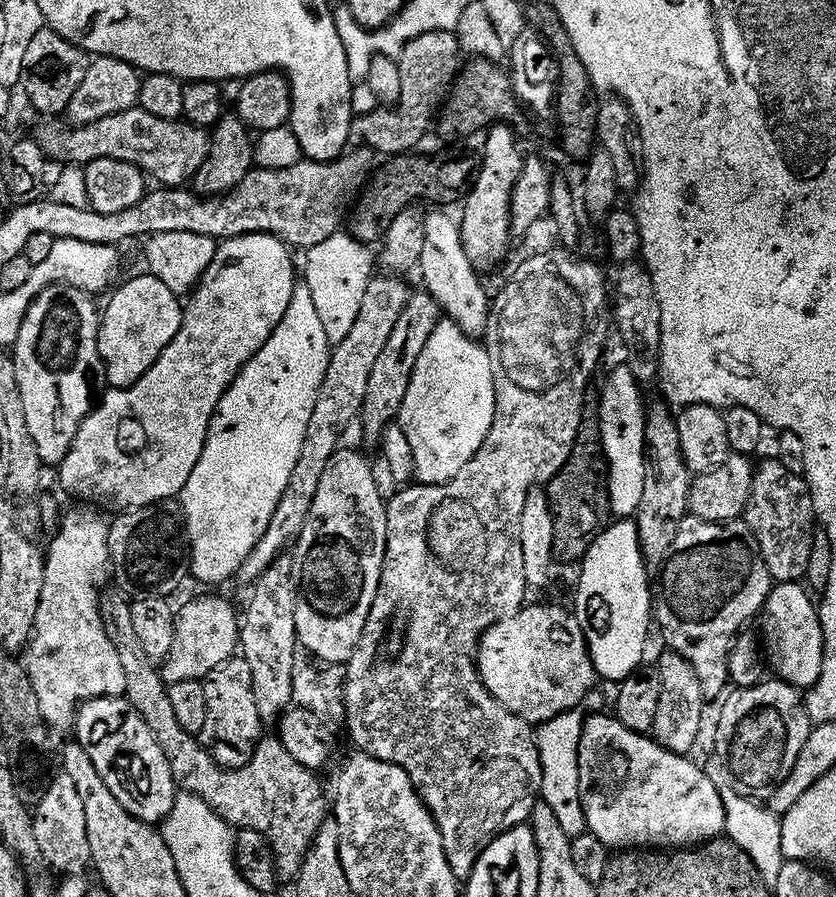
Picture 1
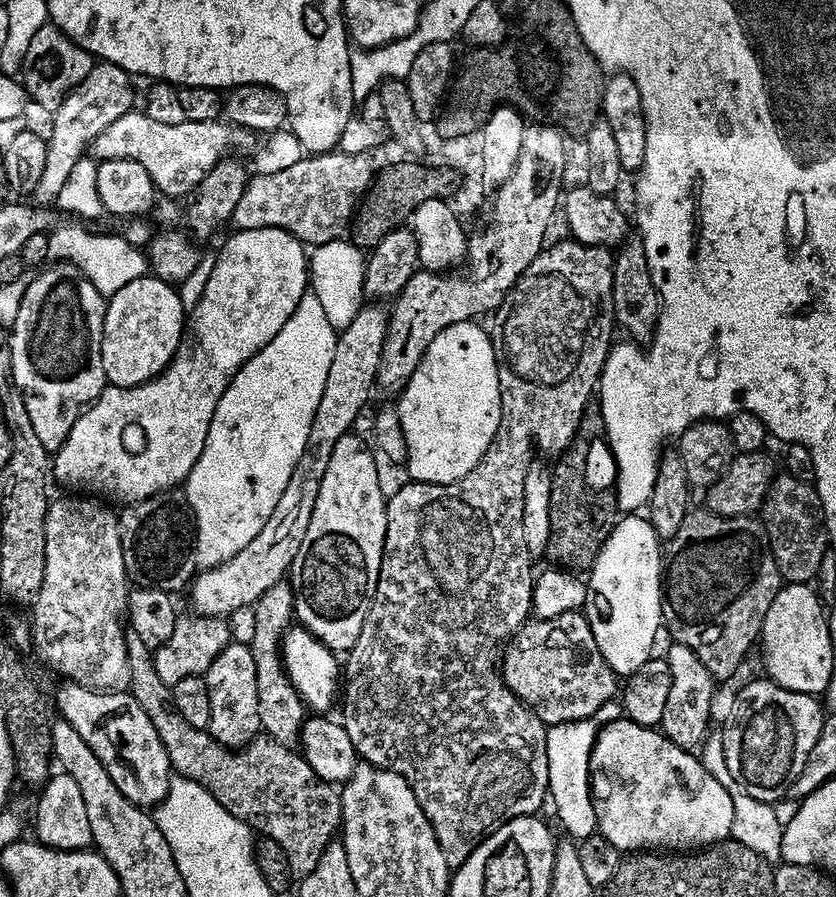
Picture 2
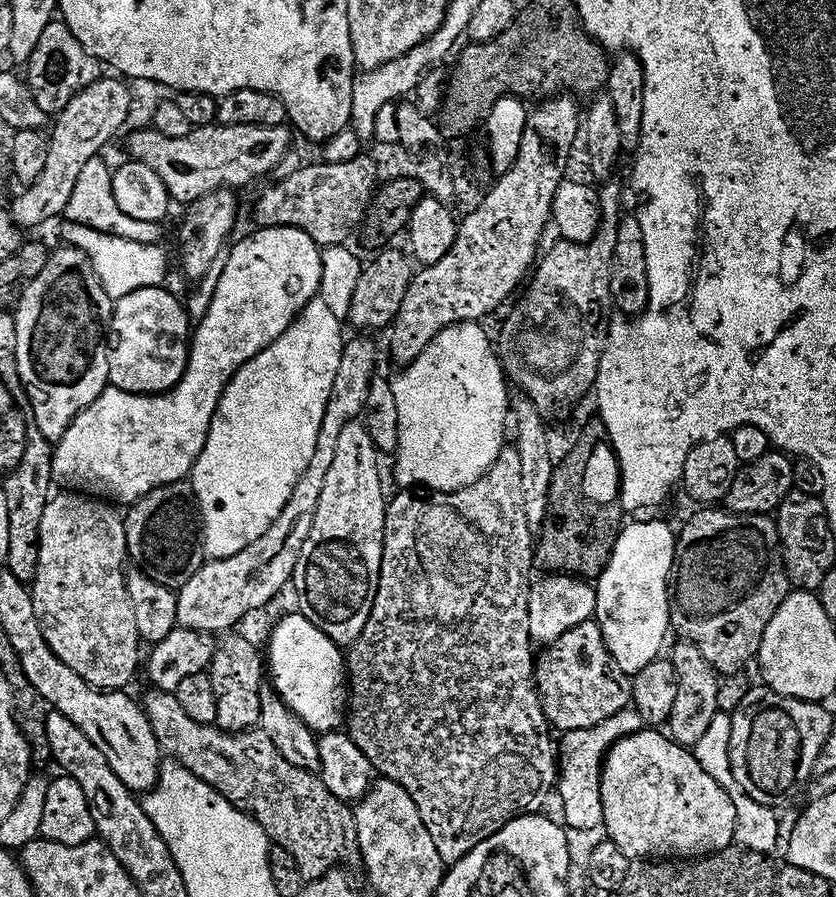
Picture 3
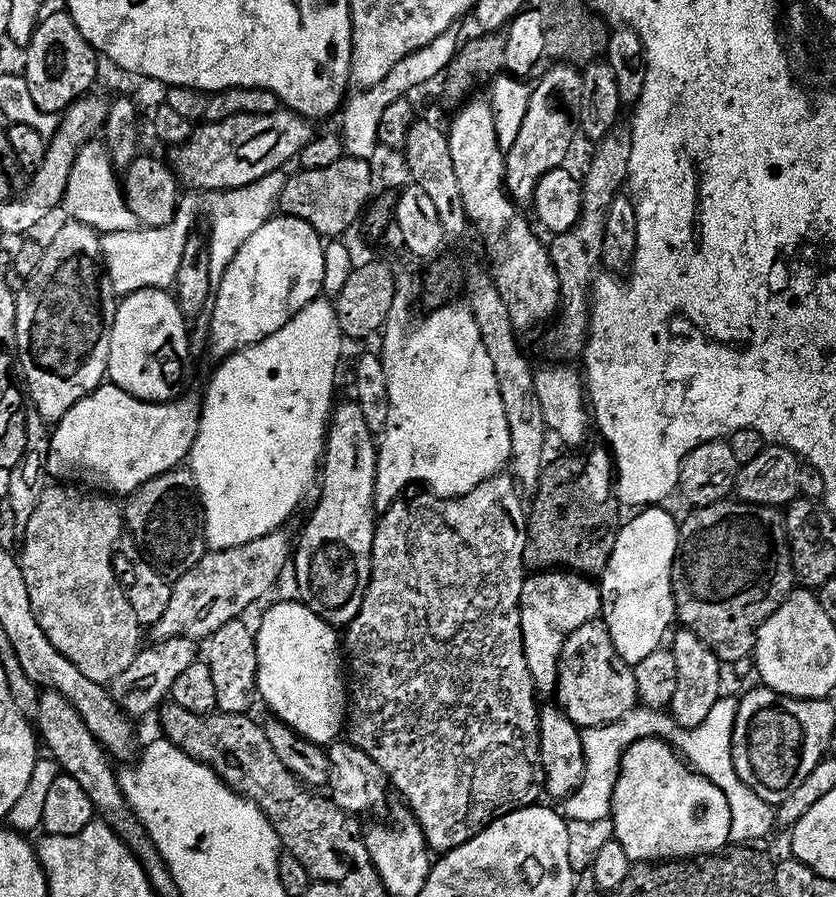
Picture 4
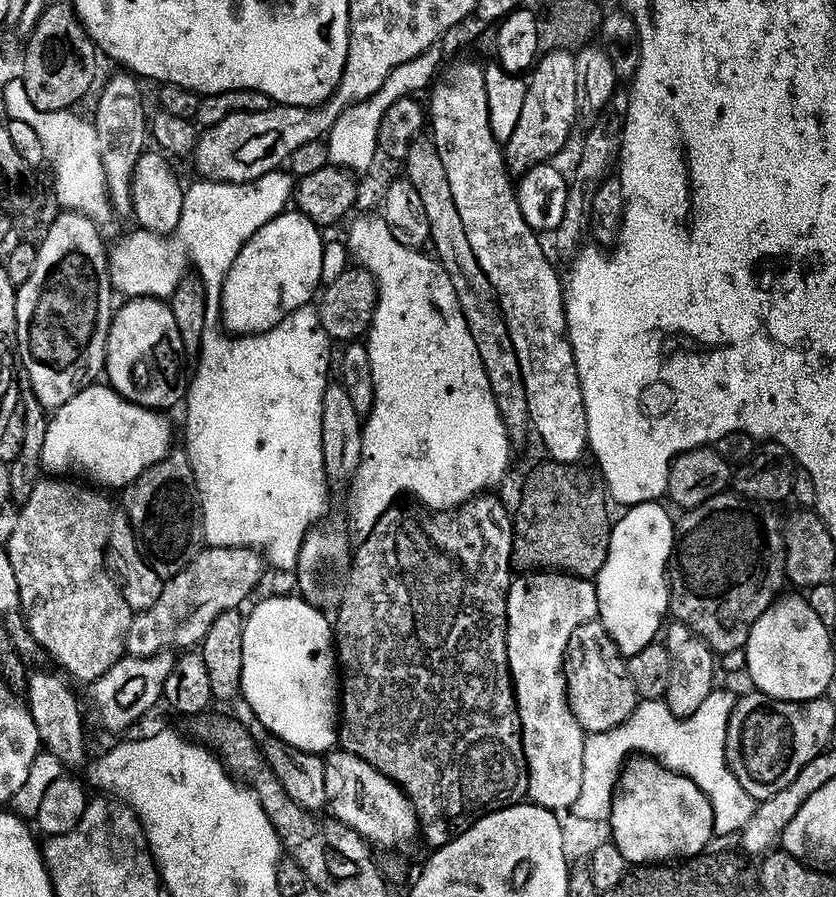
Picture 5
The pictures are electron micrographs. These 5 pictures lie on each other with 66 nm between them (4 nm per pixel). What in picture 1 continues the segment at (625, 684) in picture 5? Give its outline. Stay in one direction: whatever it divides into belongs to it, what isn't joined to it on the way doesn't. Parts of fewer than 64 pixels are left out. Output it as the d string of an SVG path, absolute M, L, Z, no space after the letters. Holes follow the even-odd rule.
M536 604L533 606L525 606L516 617L506 618L504 621L498 622L489 629L480 640L478 667L480 669L480 680L484 684L488 693L491 694L493 700L502 702L504 706L514 714L518 714L522 719L528 721L533 726L541 726L548 723L554 718L558 718L564 712L570 712L579 709L579 704L587 698L592 692L592 687L598 682L596 667L592 661L592 655L588 649L588 643L584 637L584 631L579 620L571 611L568 612L564 608L555 608L552 604Z

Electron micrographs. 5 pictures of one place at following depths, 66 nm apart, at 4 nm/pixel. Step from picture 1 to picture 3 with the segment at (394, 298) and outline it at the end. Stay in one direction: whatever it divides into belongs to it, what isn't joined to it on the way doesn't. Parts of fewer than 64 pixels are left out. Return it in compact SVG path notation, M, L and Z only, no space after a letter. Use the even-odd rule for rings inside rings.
M349 339L345 343L326 414L320 423L316 449L294 486L290 502L286 502L282 514L273 522L270 530L266 530L266 534L258 538L258 542L246 546L246 550L225 560L201 563L180 585L176 597L176 621L179 627L209 634L231 631L242 618L270 603L284 587L287 589L291 585L296 570L296 557L300 555L300 546L312 527L318 498L322 496L322 490L326 486L326 474L330 474L330 465L334 463L338 434L342 434L344 427L353 423L364 412L368 387L376 372L375 368L376 348L370 341Z

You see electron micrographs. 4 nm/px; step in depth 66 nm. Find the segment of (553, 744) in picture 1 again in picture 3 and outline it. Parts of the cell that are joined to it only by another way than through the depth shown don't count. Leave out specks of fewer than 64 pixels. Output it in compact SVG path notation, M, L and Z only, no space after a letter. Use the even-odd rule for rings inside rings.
M627 707L614 714L614 717L600 722L598 726L570 731L561 737L562 758L560 757L558 766L556 794L559 794L562 802L562 816L565 820L563 823L571 831L588 832L603 825L604 807L600 796L600 774L603 772L604 758L613 744L641 731L643 726L643 720L637 711Z

